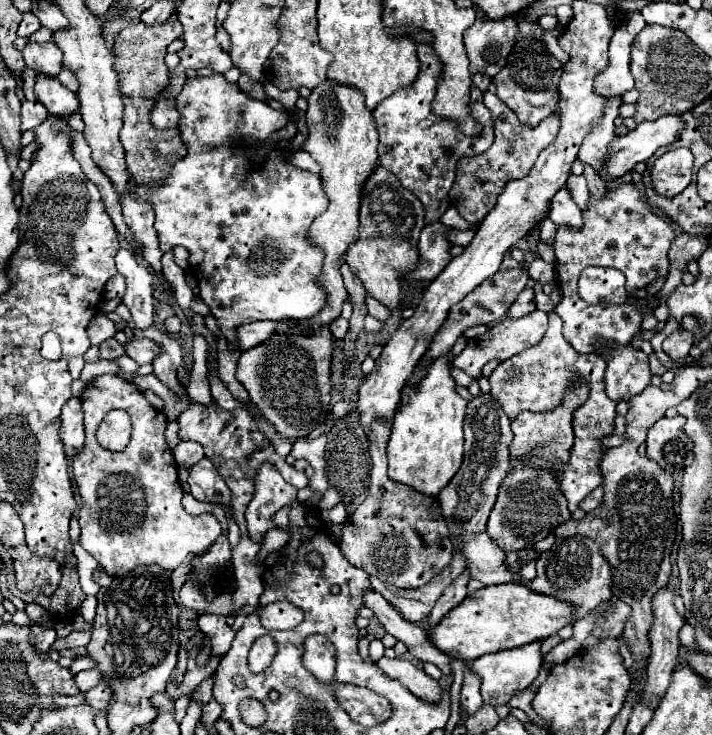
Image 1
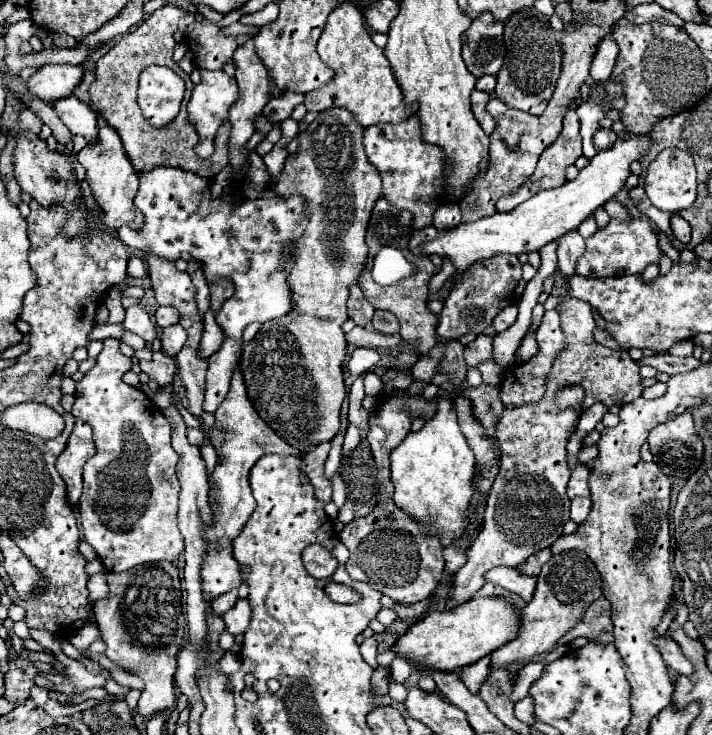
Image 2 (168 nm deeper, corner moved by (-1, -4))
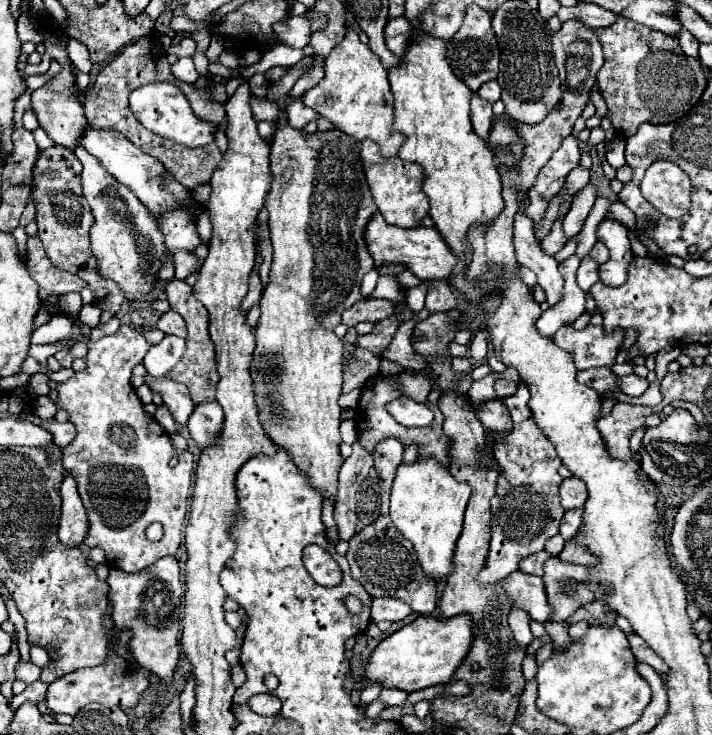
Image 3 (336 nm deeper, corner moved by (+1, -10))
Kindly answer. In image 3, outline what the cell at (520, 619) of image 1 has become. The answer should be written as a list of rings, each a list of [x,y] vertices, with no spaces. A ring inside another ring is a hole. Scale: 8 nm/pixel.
[[[418,617],[378,643],[364,667],[364,675],[368,685],[380,683],[382,687],[402,689],[406,693],[450,683],[458,663],[466,657],[466,647],[470,647],[470,619]]]

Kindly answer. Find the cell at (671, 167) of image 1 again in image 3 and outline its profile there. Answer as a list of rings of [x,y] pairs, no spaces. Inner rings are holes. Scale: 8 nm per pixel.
[[[670,161],[652,163],[642,179],[642,193],[666,217],[678,219],[690,209],[690,179]]]

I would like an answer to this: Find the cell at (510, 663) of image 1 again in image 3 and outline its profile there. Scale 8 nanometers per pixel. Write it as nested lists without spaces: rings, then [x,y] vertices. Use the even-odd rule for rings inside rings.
[[[550,557],[544,563],[544,585],[548,593],[548,603],[554,609],[550,621],[568,619],[578,607],[594,601],[594,595],[584,585],[586,567],[566,563],[560,557]]]

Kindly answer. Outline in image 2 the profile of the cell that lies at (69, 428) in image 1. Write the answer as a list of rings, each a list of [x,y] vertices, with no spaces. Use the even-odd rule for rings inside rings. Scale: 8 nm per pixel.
[[[76,419],[68,443],[56,461],[56,469],[68,487],[68,501],[72,505],[76,505],[82,495],[82,467],[92,455],[94,455],[92,427],[86,421]]]

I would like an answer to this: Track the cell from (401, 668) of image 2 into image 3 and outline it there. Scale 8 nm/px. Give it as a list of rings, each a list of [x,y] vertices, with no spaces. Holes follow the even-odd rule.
[[[382,689],[378,699],[384,703],[384,707],[396,707],[396,705],[402,707],[406,697],[408,697],[406,691],[400,691],[400,689]]]

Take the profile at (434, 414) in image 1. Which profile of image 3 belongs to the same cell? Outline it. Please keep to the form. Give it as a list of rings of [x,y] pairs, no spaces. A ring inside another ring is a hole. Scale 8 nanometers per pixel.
[[[422,459],[412,465],[400,465],[390,499],[390,517],[396,529],[414,545],[418,563],[426,579],[442,581],[454,571],[454,549],[462,531],[464,509],[470,499],[468,483],[452,479],[436,459]]]

